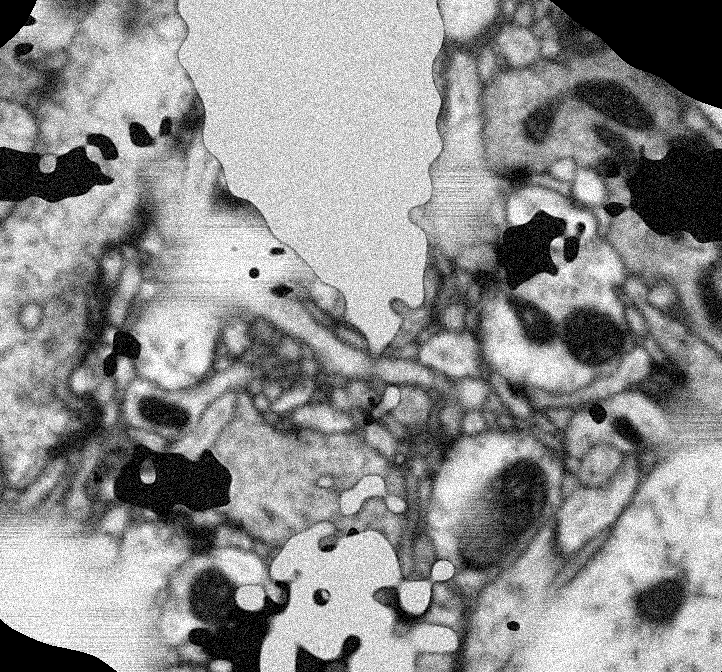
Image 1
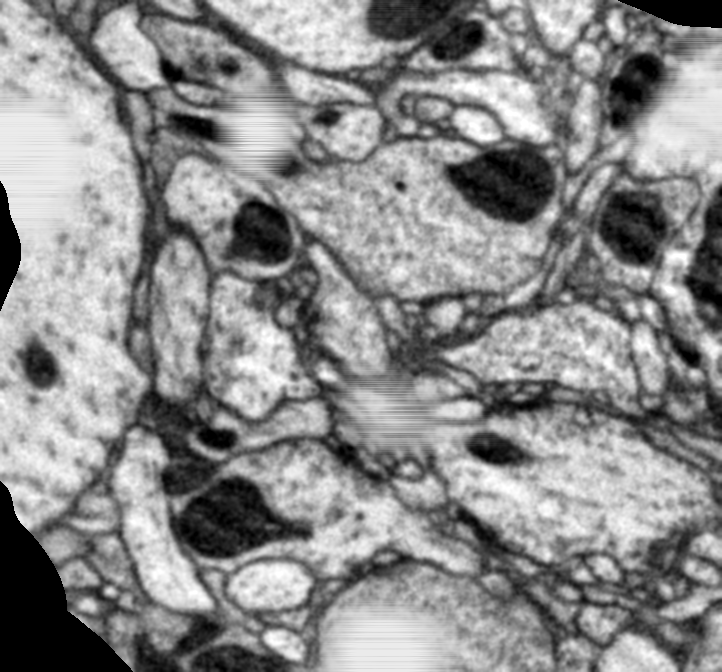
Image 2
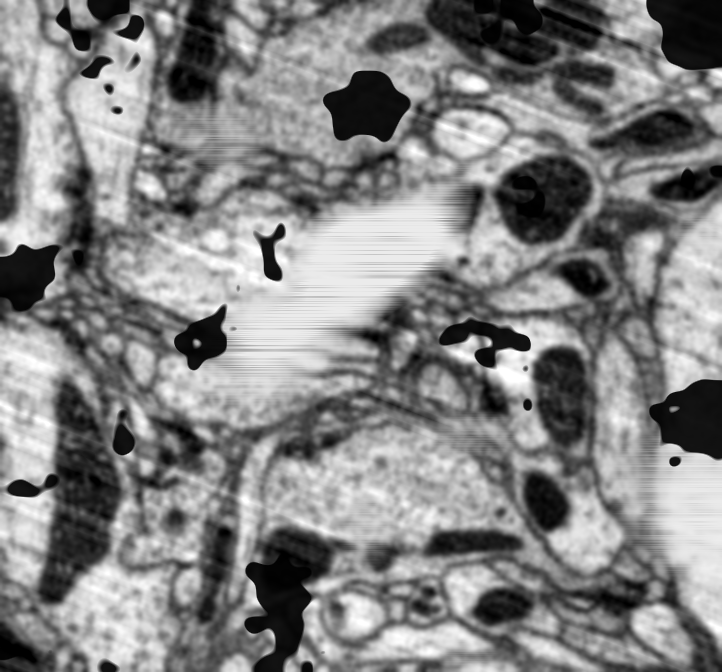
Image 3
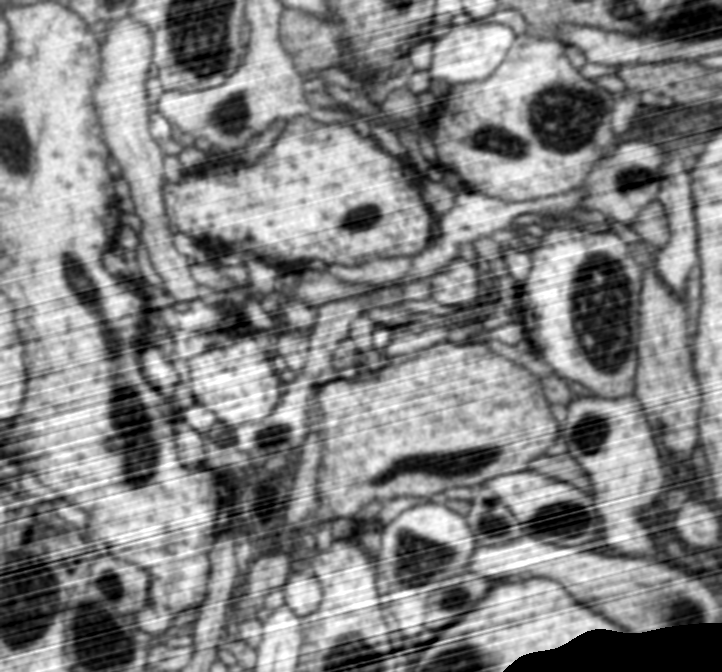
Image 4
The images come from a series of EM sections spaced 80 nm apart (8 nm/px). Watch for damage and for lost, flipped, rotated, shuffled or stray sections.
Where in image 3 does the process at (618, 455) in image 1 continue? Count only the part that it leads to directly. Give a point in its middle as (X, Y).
(637, 332)

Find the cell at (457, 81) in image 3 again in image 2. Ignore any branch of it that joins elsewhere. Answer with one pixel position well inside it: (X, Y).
(286, 642)

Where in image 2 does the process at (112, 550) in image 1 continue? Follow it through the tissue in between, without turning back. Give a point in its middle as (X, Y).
(585, 57)

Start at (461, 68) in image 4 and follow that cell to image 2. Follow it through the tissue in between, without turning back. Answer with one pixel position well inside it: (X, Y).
(274, 585)

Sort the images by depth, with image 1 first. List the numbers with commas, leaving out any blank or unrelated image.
1, 4, 3, 2

